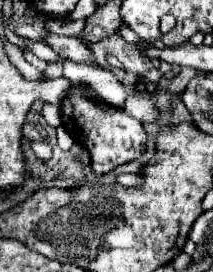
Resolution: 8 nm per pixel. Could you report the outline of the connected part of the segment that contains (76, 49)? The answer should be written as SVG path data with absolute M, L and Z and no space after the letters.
M46 34L44 42L60 56L60 58L68 58L74 62L88 62L94 64L92 52L90 48L80 40L80 38L72 38L72 36L58 36L58 34Z

